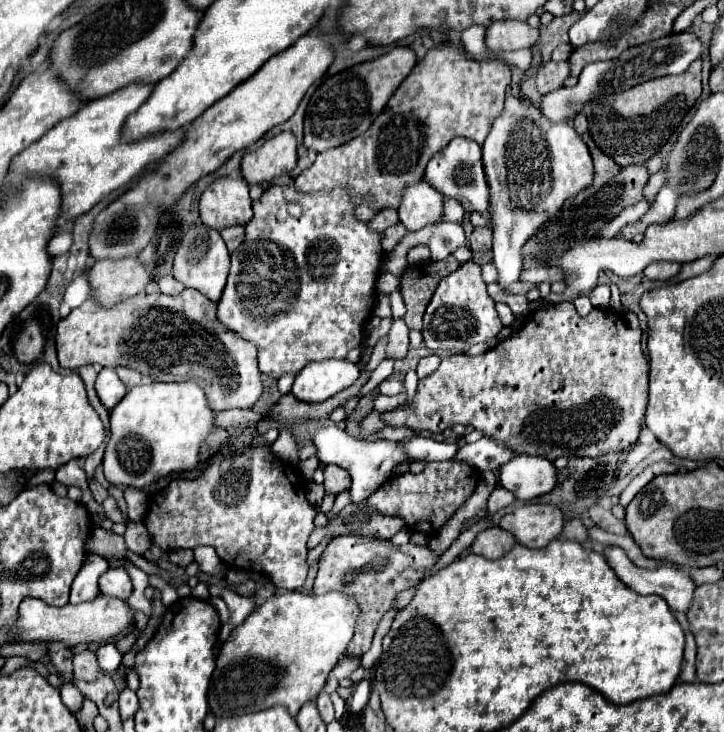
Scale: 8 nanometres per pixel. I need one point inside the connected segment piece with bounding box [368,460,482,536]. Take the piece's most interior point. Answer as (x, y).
(426, 501)

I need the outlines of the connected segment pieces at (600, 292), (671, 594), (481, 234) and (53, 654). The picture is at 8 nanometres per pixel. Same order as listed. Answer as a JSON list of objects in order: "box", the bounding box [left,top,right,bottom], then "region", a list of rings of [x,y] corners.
[{"box":[590,284,610,308],"region":[[[598,284],[590,290],[590,300],[592,300],[592,306],[594,308],[606,308],[608,302],[610,302],[610,286],[606,284]]]},{"box":[604,546,696,612],"region":[[[606,546],[606,548],[604,548],[604,558],[606,558],[606,562],[610,564],[610,568],[616,572],[616,576],[618,576],[628,588],[636,590],[638,594],[658,594],[658,596],[662,596],[662,598],[668,602],[670,610],[674,610],[674,612],[686,612],[686,610],[690,608],[690,602],[692,602],[692,594],[694,594],[696,584],[694,584],[694,580],[688,576],[686,570],[676,568],[674,564],[660,564],[660,566],[654,568],[654,570],[638,568],[638,566],[626,556],[626,552],[624,552],[622,548],[618,548],[618,546]]]},{"box":[470,228,492,256],"region":[[[474,228],[470,236],[470,250],[474,256],[492,248],[492,230],[490,228]]]},{"box":[48,642,72,684],"region":[[[62,642],[48,644],[48,656],[58,674],[62,676],[62,684],[72,684],[72,652]]]}]

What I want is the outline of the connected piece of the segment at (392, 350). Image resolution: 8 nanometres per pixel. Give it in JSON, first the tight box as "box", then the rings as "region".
{"box":[386,320,408,358],"region":[[[394,320],[388,332],[388,348],[386,356],[390,358],[404,358],[408,352],[408,326],[404,320]]]}

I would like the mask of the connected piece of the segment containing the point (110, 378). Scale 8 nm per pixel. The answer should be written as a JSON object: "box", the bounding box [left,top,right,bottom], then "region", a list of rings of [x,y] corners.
{"box":[94,368,126,410],"region":[[[102,368],[94,386],[96,386],[96,394],[98,394],[100,402],[108,410],[112,410],[118,404],[118,400],[122,400],[126,394],[126,386],[122,386],[114,368]]]}

